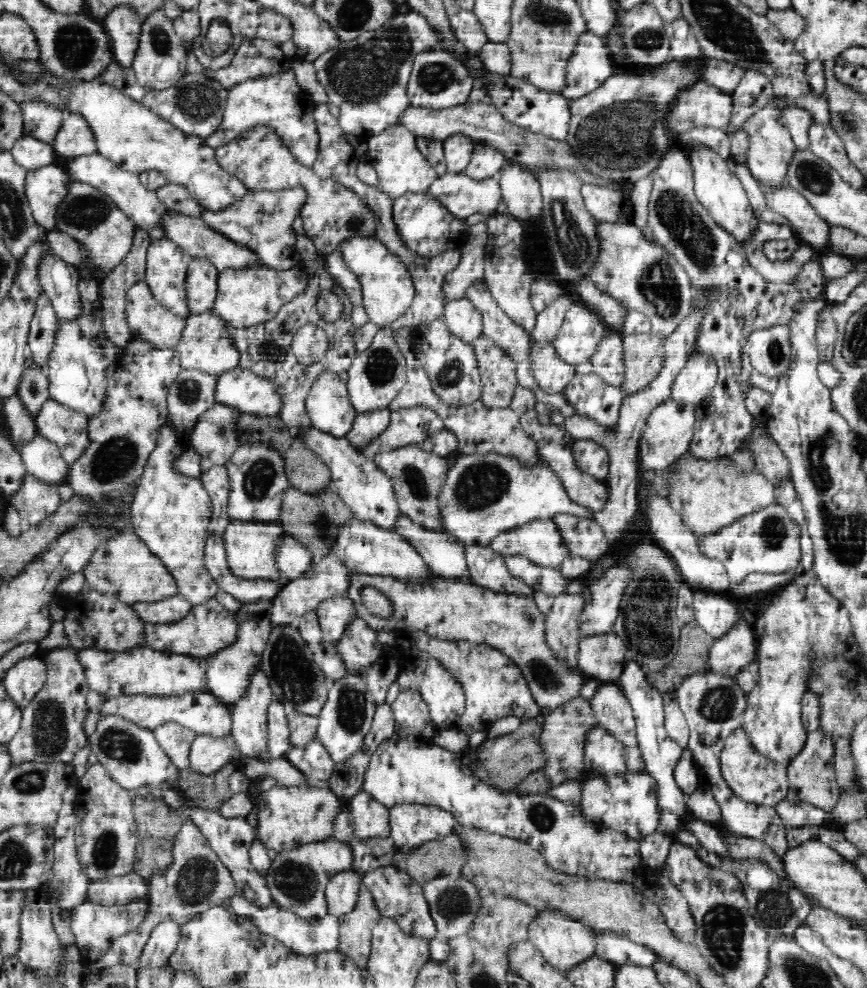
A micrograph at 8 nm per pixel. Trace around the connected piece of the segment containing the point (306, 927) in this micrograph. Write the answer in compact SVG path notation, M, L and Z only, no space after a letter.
M238 895L231 898L230 909L236 919L241 920L248 917L262 934L273 936L278 942L288 946L296 954L310 956L310 954L318 954L318 952L338 949L339 918L331 916L329 913L320 919L302 919L288 910L277 907L276 904L259 908Z

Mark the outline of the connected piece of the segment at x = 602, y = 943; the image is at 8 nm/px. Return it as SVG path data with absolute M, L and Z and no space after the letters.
M606 931L596 936L595 955L615 966L634 965L652 967L660 958L652 950Z

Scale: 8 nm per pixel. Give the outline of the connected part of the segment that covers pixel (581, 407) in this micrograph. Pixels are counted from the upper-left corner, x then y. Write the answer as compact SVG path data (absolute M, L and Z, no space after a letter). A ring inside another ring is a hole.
M576 373L563 394L576 413L591 418L612 433L617 430L623 402L620 388L606 383L595 373Z

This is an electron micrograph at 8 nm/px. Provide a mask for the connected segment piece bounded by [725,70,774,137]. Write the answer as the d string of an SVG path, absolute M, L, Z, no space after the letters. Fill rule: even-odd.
M745 70L744 78L734 89L732 96L732 116L725 132L730 135L752 116L757 110L767 106L774 97L770 81L757 70Z

